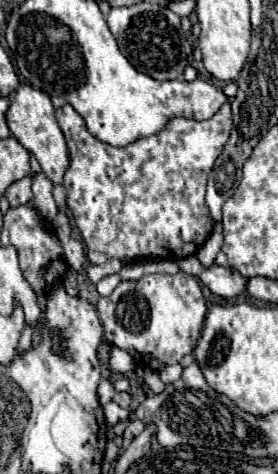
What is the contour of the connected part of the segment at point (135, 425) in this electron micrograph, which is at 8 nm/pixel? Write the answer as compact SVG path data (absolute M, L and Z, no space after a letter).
M136 418L136 420L130 420L130 422L128 422L128 428L126 428L126 432L124 432L124 446L122 446L122 448L126 448L144 428L146 428L146 424L144 424L142 420L138 420L138 418Z

